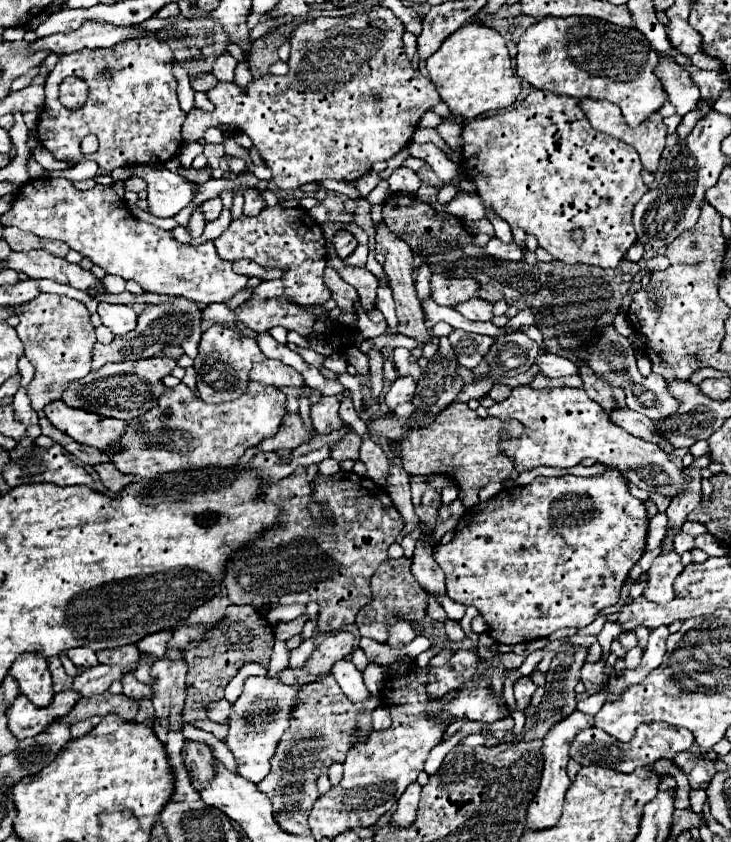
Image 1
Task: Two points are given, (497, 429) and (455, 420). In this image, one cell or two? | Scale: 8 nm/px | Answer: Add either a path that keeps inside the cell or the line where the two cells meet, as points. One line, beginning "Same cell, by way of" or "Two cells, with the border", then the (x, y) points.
Same cell, by way of (476, 427)

